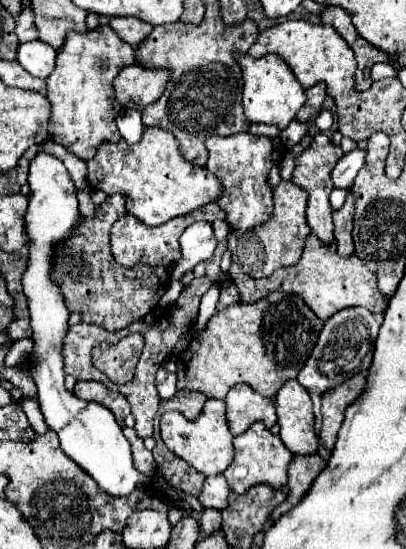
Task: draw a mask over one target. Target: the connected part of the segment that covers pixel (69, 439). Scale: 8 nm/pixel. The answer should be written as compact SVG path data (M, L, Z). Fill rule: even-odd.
M38 151L38 155L32 159L28 169L28 209L26 209L26 245L30 251L28 267L22 275L22 287L24 295L28 299L28 311L30 311L30 329L32 329L32 341L34 347L30 351L30 375L38 389L38 405L44 415L46 425L58 433L62 451L78 463L96 483L98 487L112 495L112 497L124 497L130 495L136 489L148 489L150 481L154 477L142 475L132 461L132 449L128 439L122 435L122 427L116 423L114 415L100 403L78 399L74 393L70 393L64 387L64 337L68 335L68 317L70 311L66 309L64 293L60 285L52 279L54 269L54 249L58 243L70 239L80 223L82 213L78 209L78 191L64 167L64 163L46 153Z

